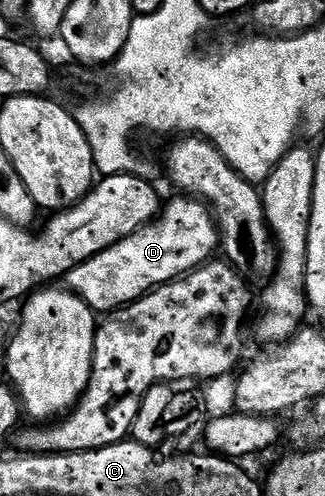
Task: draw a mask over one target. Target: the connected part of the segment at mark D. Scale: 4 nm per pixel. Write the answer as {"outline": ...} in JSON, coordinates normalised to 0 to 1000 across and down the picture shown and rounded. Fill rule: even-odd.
{"outline":[[[551,393],[542,405],[517,413],[511,407],[455,454],[437,454],[409,474],[225,538],[203,554],[200,575],[240,591],[295,633],[338,635],[468,583],[554,565],[563,552],[634,534],[665,516],[677,494],[674,458],[646,419],[585,393]]]}

